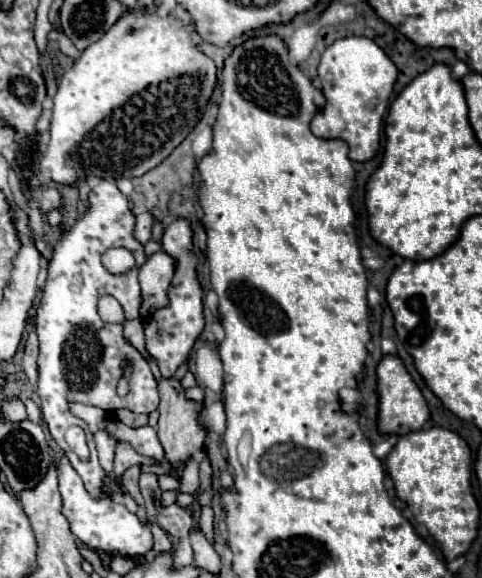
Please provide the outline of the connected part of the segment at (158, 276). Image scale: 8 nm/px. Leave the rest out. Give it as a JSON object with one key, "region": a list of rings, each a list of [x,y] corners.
{"region":[[[162,250],[152,254],[146,264],[140,268],[140,288],[142,288],[142,302],[140,302],[140,318],[150,318],[156,310],[166,306],[166,290],[170,286],[170,278],[174,274],[174,260],[164,254]]]}

